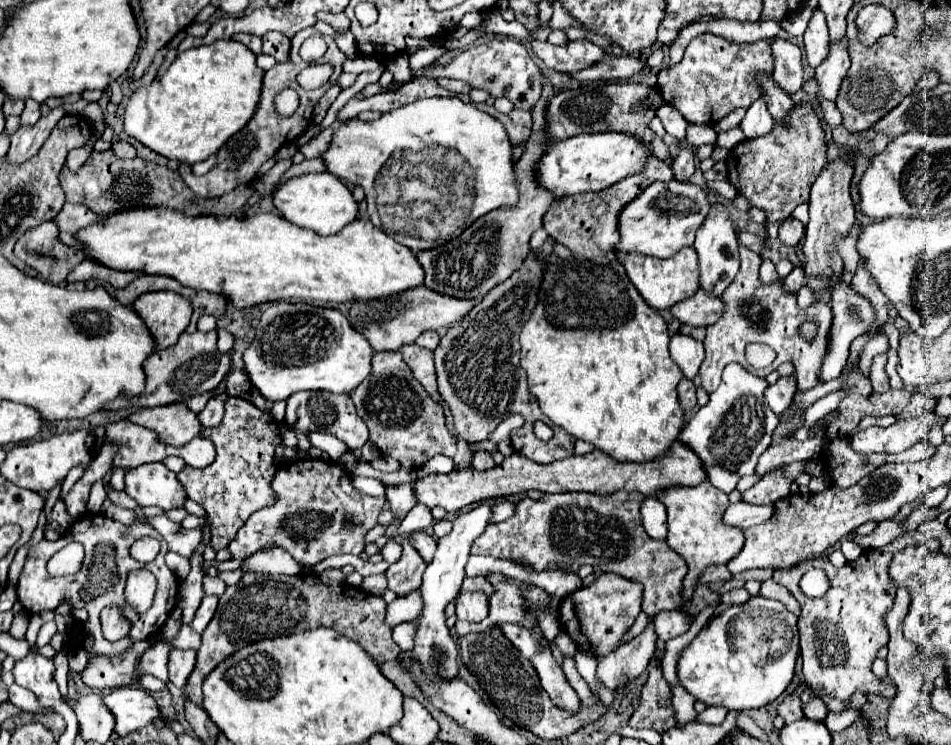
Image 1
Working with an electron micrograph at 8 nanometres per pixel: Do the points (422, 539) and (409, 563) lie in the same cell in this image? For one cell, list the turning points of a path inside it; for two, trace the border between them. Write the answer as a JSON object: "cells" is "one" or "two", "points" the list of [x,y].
{"cells":"two","points":[[408,536],[410,544],[420,553],[420,556],[422,556],[424,562],[426,562],[427,565]]}

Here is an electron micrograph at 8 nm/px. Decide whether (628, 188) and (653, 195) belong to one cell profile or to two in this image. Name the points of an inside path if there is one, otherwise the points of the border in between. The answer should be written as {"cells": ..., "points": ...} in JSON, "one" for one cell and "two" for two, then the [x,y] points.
{"cells":"two","points":[[618,242],[617,219],[624,206],[627,206],[628,202],[636,199],[636,196],[649,186],[649,183],[656,180],[668,181],[673,177]]}

